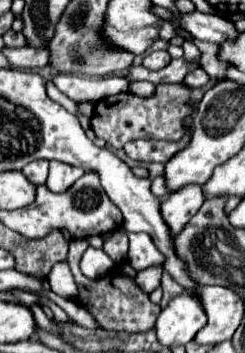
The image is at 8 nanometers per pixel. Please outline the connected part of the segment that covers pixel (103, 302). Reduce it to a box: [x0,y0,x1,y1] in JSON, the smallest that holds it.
[68,239,160,331]

